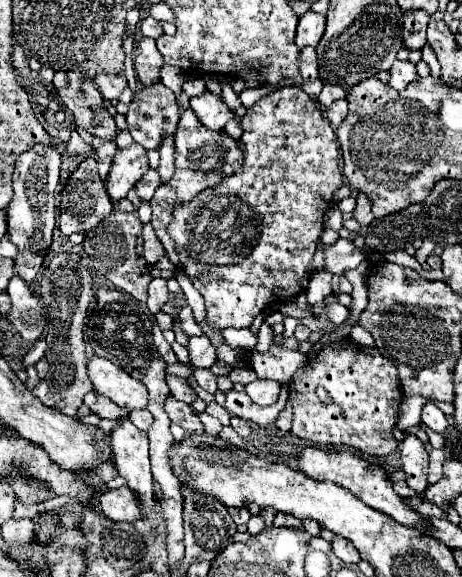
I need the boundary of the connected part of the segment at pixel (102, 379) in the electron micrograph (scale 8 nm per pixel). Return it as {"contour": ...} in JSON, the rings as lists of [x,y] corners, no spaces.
{"contour":[[[92,356],[86,362],[86,372],[94,390],[108,396],[114,404],[128,410],[146,408],[146,386],[126,374],[120,366],[112,364],[106,358]]]}

